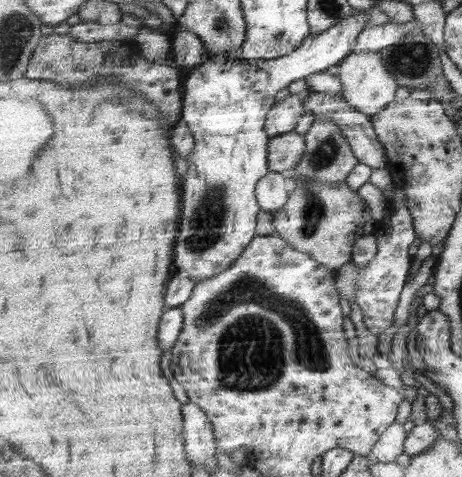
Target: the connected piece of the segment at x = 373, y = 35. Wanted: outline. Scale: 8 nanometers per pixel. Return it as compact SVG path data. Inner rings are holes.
M419 22L401 25L396 23L388 23L380 26L366 27L360 37L358 37L357 45L354 47L355 53L363 52L382 52L388 47L399 45L400 41L409 33L420 30Z

